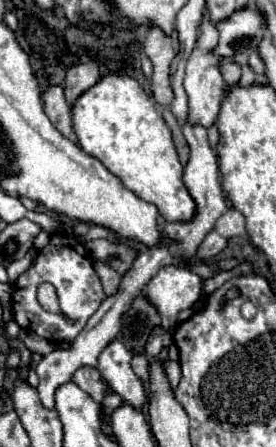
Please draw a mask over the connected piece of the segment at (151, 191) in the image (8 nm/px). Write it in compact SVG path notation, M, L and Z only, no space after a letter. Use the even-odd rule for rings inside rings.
M106 75L72 105L72 127L80 147L100 159L126 189L154 203L166 221L192 219L196 205L182 183L182 165L168 125L152 97L128 75Z

